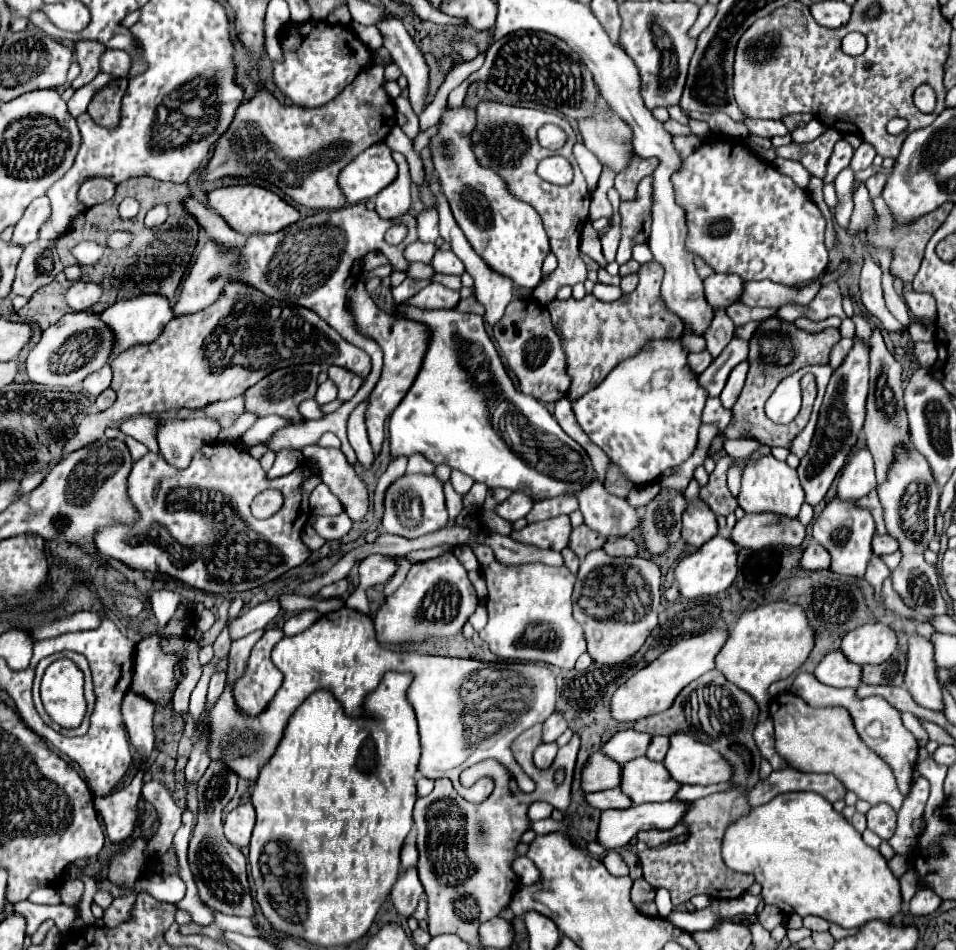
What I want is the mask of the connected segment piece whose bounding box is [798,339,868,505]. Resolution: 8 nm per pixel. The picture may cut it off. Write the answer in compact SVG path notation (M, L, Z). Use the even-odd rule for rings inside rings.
M856 339L846 361L830 377L826 395L820 407L816 435L812 439L810 451L802 457L800 467L798 467L800 483L806 493L806 503L816 505L824 499L834 477L838 475L844 461L848 459L850 449L856 445L858 433L864 423L866 395L868 395L868 349Z

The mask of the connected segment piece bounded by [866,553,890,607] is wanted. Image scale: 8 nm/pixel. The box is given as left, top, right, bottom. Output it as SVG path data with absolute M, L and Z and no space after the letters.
M872 553L872 559L868 561L868 569L866 569L866 579L868 583L874 587L876 591L876 601L880 603L882 607L882 599L880 599L880 587L882 587L882 581L890 575L890 569L886 567L886 563L882 561L882 557L878 553Z

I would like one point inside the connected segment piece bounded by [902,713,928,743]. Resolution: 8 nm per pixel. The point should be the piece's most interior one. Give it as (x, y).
(911, 722)

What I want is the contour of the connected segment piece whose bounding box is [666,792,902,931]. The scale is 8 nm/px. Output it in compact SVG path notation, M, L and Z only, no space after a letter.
M784 793L774 797L766 805L752 807L750 813L728 825L722 841L722 859L732 871L752 873L756 877L756 883L762 885L762 893L758 897L742 895L738 899L714 899L710 907L702 911L672 911L666 917L668 921L684 931L706 931L724 917L732 919L732 915L738 913L754 913L760 901L764 901L766 905L776 905L784 915L818 915L842 927L860 927L872 919L892 921L900 913L900 885L892 875L886 859L878 849L866 845L862 835L842 817L842 813L834 811L834 807L826 799L822 799L822 795Z

